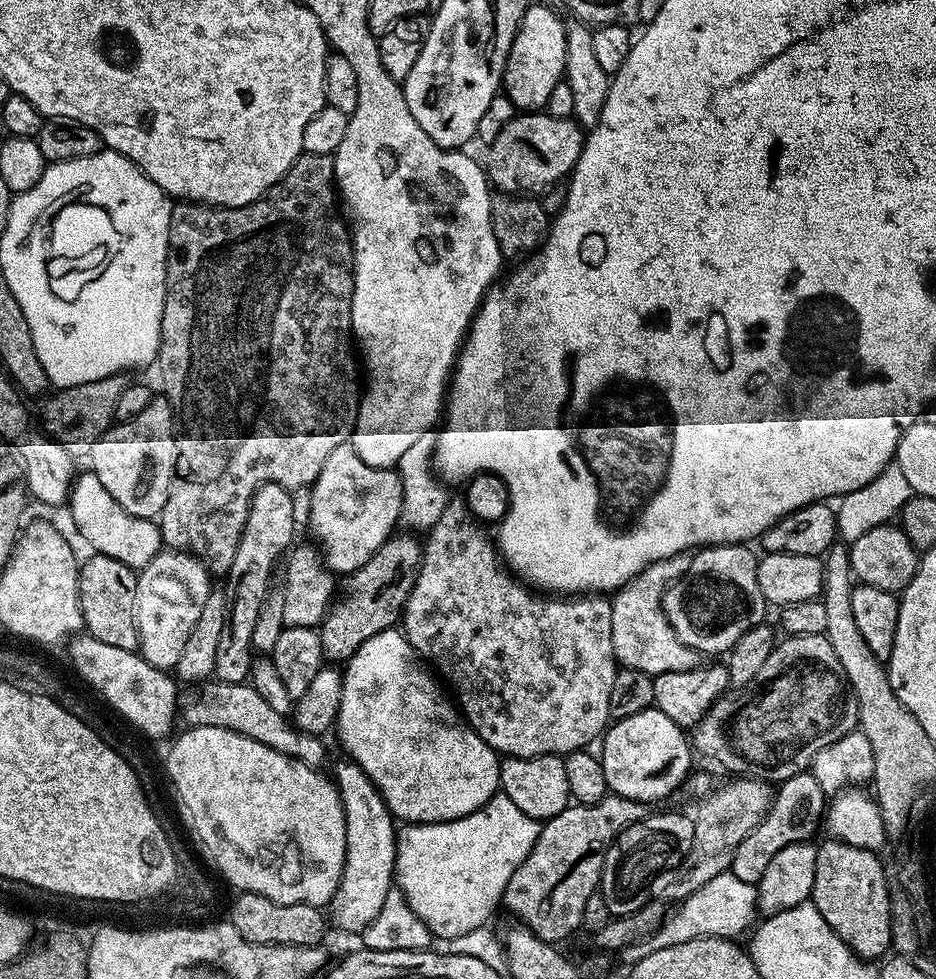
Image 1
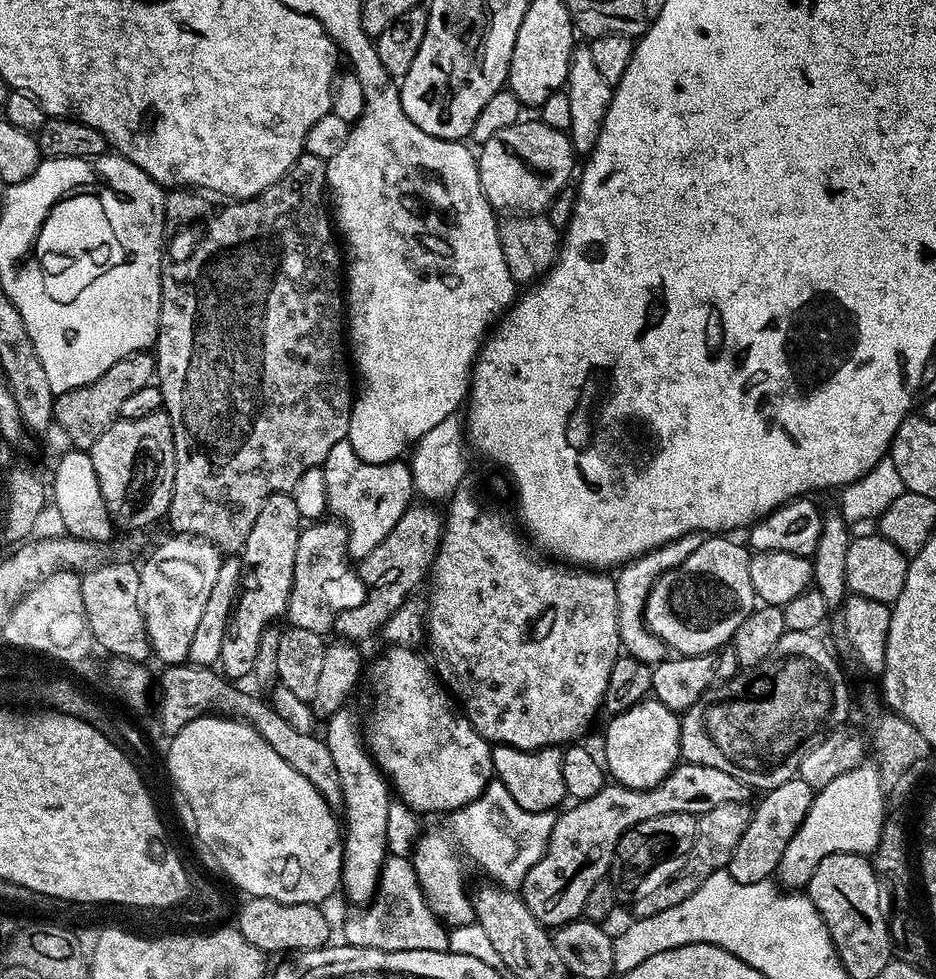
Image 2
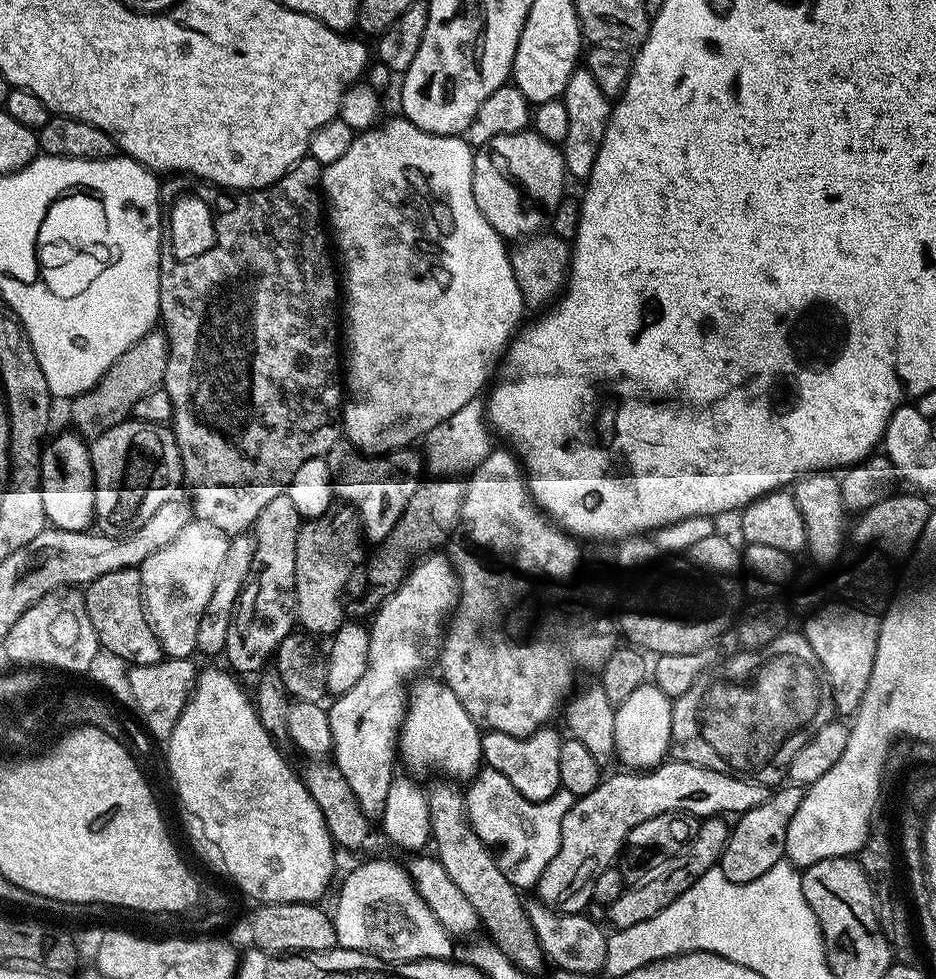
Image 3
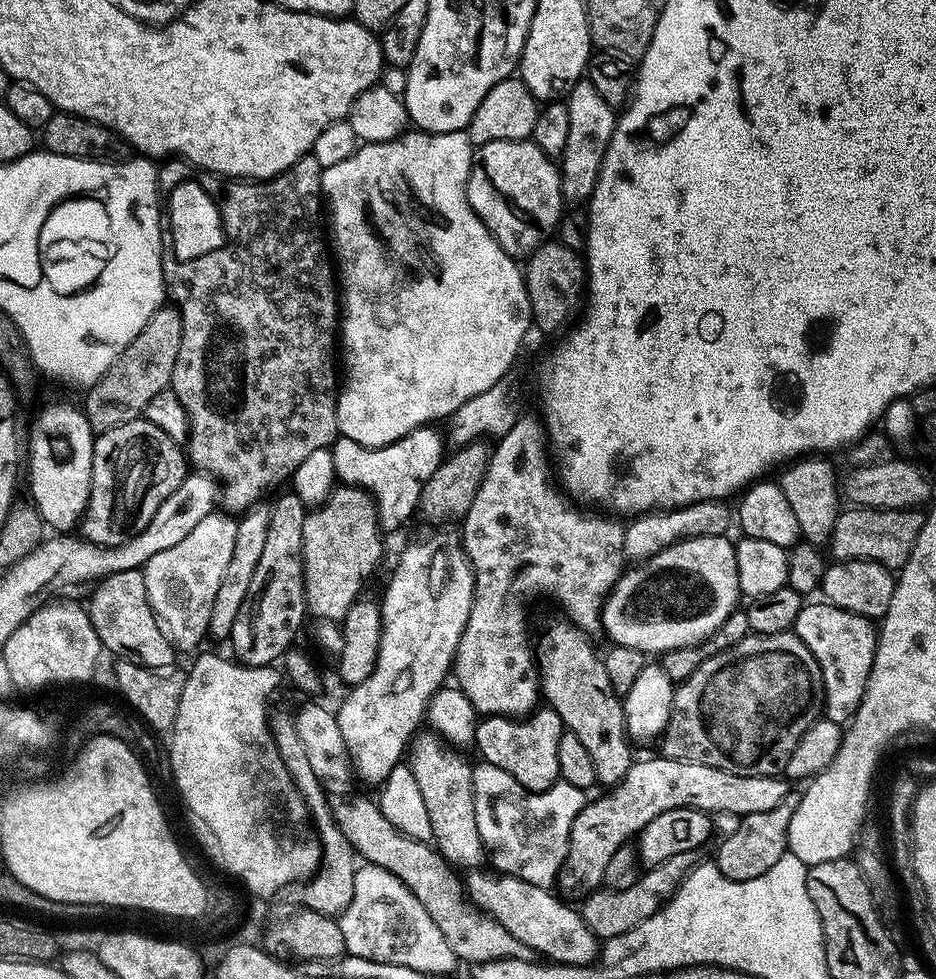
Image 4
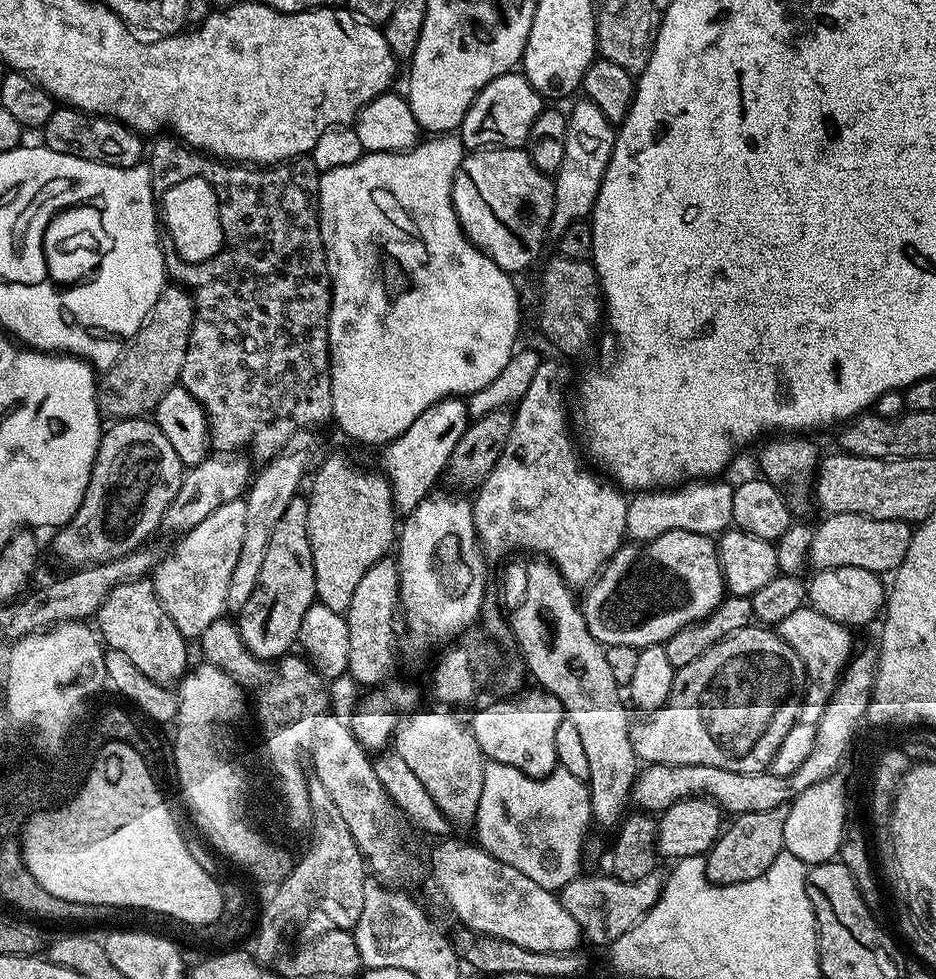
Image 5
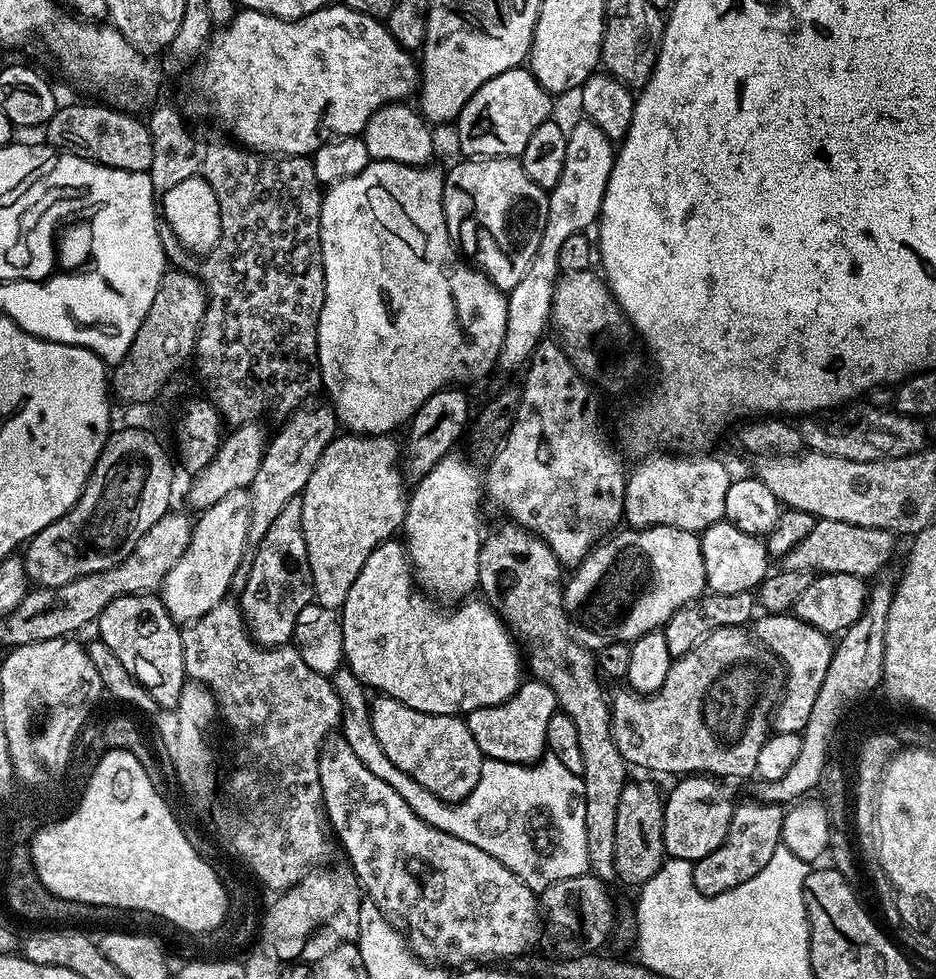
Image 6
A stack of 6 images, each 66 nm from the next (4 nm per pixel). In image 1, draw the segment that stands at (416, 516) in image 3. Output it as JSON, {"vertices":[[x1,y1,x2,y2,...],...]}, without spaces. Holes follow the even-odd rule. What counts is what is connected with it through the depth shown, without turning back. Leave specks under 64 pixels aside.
{"vertices":[[412,534,402,535,389,536,366,566,351,573,348,593,333,603,324,621,318,625,325,661,347,662,366,638,374,638,374,634,382,634,382,630,397,627,404,614,406,598,416,581,422,555,421,541,415,540,417,537]]}

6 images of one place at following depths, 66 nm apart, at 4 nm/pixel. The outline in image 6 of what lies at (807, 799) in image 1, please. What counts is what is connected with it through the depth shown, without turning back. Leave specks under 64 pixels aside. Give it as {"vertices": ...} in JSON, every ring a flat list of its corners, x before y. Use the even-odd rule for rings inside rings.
{"vertices":[[748,798,745,804,737,803,732,809,730,830,722,846,692,865,694,886,699,892,703,896,717,896,742,886,742,882,750,882,754,874,761,872,766,862,774,858,774,850,782,847,785,811,783,804,765,804,755,798]]}

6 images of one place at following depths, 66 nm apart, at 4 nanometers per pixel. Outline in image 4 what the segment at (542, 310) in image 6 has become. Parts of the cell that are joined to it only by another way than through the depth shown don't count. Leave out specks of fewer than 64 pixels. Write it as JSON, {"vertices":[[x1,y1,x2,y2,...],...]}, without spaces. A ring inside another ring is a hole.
{"vertices":[[586,78,580,79,569,90,566,103,570,110,570,134,566,138,566,150,558,158,561,194,565,201,584,202,592,195,600,177,600,167,610,146,610,138,616,128,618,116]]}

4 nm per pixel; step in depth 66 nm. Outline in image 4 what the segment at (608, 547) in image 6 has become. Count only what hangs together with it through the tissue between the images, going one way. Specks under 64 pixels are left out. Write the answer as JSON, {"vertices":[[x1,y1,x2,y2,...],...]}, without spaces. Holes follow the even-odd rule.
{"vertices":[[717,534,715,536,691,536,685,540,677,540,676,543,666,546,658,554,641,559,633,566,625,567,621,572,619,578,616,579,616,585,608,591,608,596,604,600,604,607,600,610,599,627,604,628,604,632,609,636,609,641,612,644,621,644,622,646,630,646,634,650,645,654,657,652,663,654,674,650,675,648,685,648,691,644,697,644,704,640,710,634,714,634,721,626,722,622,726,622,726,618,730,618,730,614,737,611,739,600,742,600,742,593,738,586,738,570,736,566,736,546,735,543,724,534]]}

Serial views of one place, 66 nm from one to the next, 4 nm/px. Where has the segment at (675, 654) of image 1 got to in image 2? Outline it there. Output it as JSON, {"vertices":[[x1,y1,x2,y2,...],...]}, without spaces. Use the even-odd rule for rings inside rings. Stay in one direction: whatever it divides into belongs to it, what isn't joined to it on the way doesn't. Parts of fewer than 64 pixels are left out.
{"vertices":[[691,532,628,561,615,573,616,593,618,594,618,630,620,631,620,643,627,655,651,665,658,664,665,659,666,645,664,641,658,639,644,623,646,598,654,584,658,582,658,578,662,578,671,568,677,568,680,564,684,564,686,558,690,558,690,554,694,554,694,550,698,550,698,546,702,546,704,539,705,537,701,533]]}

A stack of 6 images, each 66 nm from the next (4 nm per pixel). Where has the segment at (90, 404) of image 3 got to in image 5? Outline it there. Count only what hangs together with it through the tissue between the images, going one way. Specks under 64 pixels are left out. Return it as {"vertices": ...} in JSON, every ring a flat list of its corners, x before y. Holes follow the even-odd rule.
{"vertices":[[165,286,162,294,158,294,158,302,150,310,150,314,142,322,140,329,133,334,132,339,125,344,122,354,111,364,103,369,96,386,96,405,100,408,101,417,109,421,134,420,144,418,158,406,162,394,170,390,180,379,182,362,186,362,186,350,190,342,190,330,194,318,192,294,186,288,179,286]]}

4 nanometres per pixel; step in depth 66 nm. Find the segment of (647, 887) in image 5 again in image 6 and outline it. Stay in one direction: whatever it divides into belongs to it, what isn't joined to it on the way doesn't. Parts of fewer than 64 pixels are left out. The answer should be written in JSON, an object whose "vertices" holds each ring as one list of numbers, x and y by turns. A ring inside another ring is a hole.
{"vertices":[[591,874,575,876,554,882,548,889,541,891,538,896,538,903,543,915,548,920,548,932,556,943,556,948,561,957,579,956,581,954,596,954,608,940,612,932,612,896,608,893,609,885,603,880]]}

